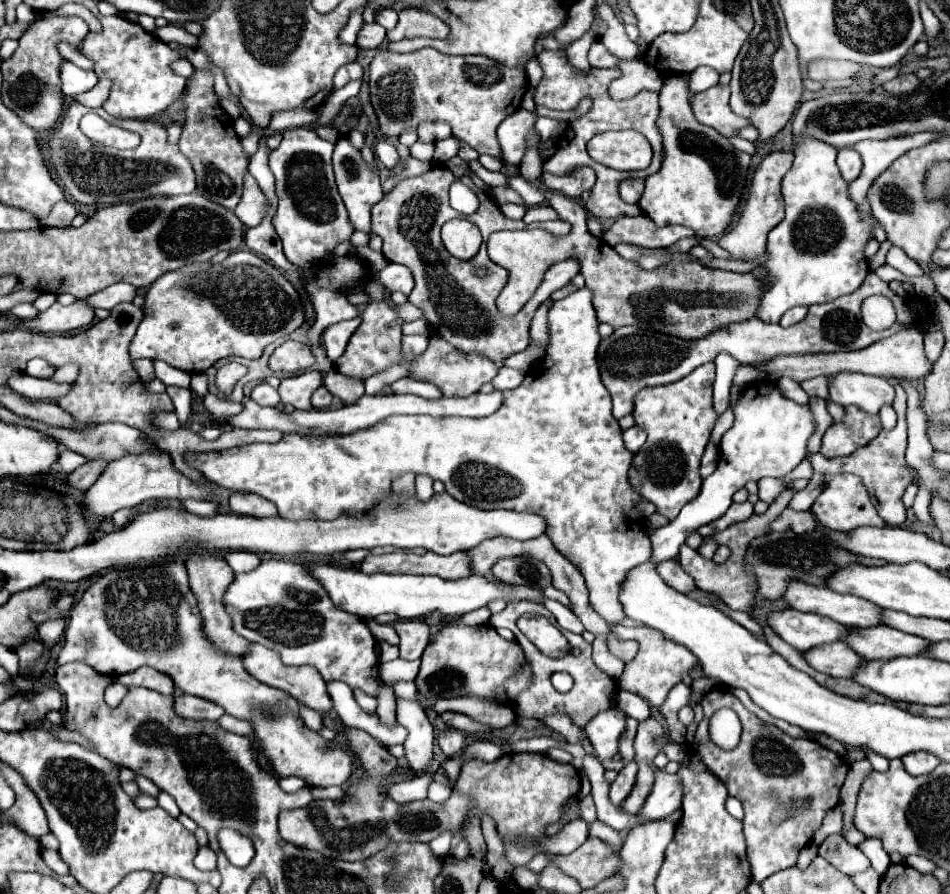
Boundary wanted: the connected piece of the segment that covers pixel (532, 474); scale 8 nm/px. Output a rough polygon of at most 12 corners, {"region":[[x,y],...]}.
{"region":[[591,290],[487,418],[189,454],[287,520],[369,518],[393,478],[539,514],[597,614],[651,558]]}

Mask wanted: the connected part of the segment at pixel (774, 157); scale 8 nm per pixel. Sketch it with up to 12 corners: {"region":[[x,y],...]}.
{"region":[[773,152],[755,170],[737,226],[717,242],[737,260],[765,252],[783,220],[781,180],[793,152]]}

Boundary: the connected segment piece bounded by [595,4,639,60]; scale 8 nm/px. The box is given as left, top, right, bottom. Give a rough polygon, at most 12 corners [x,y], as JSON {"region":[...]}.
{"region":[[598,5],[595,13],[609,27],[601,36],[611,54],[633,60],[639,48],[627,38],[611,7]]}

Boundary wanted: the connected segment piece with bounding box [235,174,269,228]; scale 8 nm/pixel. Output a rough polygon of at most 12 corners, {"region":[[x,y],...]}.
{"region":[[251,174],[235,208],[241,222],[257,226],[269,202]]}

